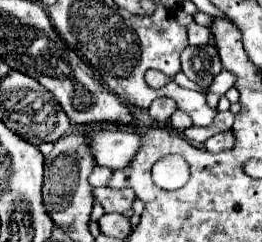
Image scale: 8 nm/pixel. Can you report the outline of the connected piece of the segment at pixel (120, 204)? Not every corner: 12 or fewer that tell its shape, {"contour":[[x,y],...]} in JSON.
{"contour":[[98,187],[94,199],[106,213],[126,213],[136,199],[132,189]]}

